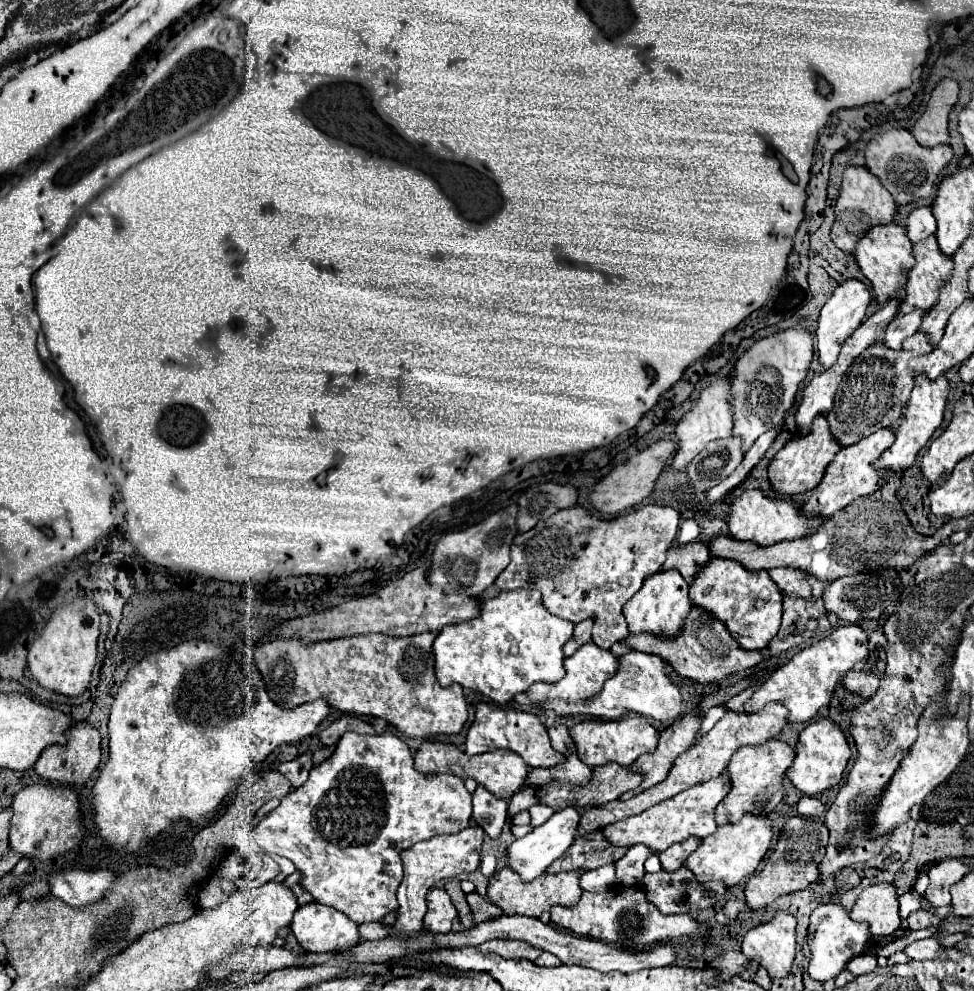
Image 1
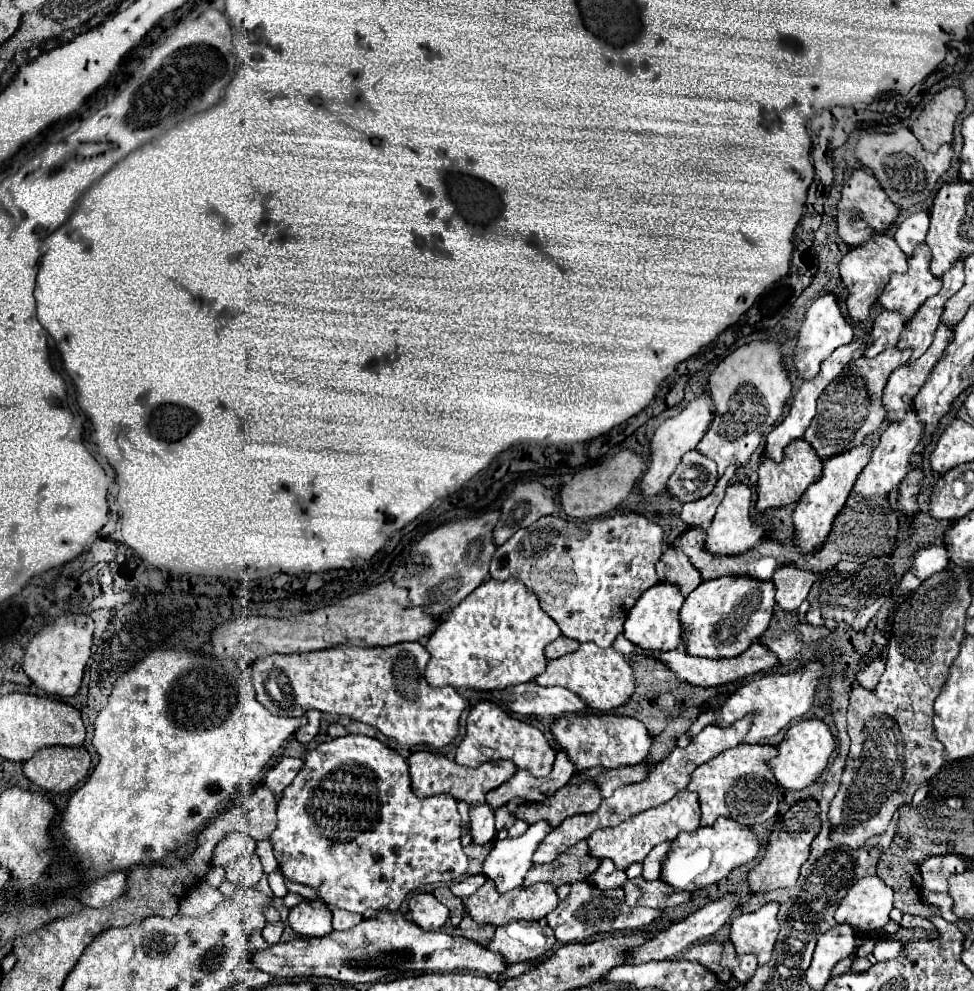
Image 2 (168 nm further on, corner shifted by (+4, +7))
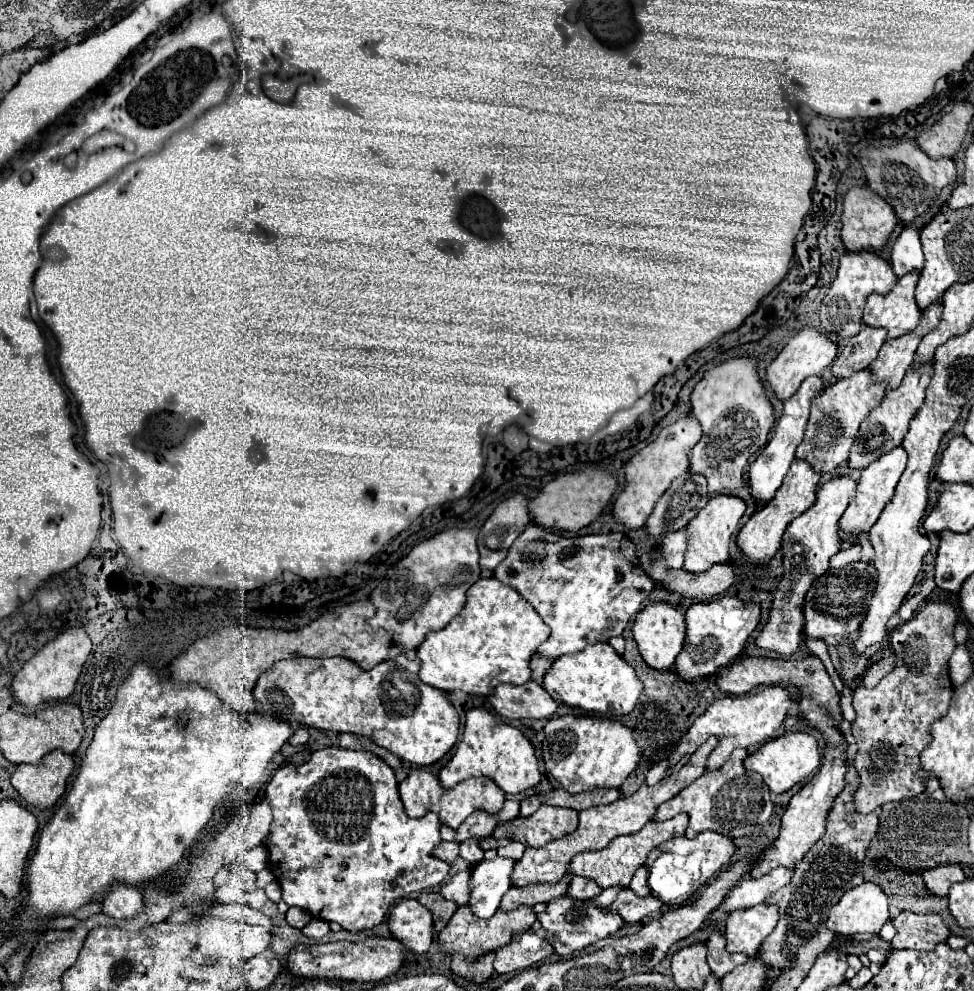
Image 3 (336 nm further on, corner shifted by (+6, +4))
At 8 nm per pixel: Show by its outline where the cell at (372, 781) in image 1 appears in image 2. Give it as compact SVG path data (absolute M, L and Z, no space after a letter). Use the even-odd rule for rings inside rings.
M348 734L322 742L306 754L300 774L278 800L278 822L270 842L284 876L318 888L324 902L356 914L368 908L394 910L414 888L432 882L448 884L466 874L468 858L460 844L462 828L456 806L458 800L448 792L430 798L416 796L408 762L396 750L376 738Z

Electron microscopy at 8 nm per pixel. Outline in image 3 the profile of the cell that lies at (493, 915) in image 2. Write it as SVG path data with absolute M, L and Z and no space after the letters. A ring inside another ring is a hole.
M462 905L462 907L456 909L456 913L452 915L452 919L444 927L444 931L438 933L436 939L438 939L438 943L440 943L440 947L446 955L450 955L450 957L452 955L462 955L466 961L474 961L480 955L486 955L490 951L496 951L496 949L508 945L516 933L530 931L534 921L536 921L536 913L532 911L532 907L518 907L518 909L508 911L508 913L498 911L490 919L478 919L470 913L468 907Z

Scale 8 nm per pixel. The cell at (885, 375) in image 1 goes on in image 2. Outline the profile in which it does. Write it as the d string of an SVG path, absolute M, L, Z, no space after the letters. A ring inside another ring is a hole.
M892 348L880 352L876 358L860 356L846 364L846 372L842 372L842 376L834 380L834 384L826 386L826 390L818 398L818 414L814 416L812 424L804 434L804 438L814 446L822 460L846 452L846 448L862 444L868 434L882 428L882 424L886 422L886 410L882 408L882 392L886 380L898 366L906 364L908 360L910 348L908 350Z

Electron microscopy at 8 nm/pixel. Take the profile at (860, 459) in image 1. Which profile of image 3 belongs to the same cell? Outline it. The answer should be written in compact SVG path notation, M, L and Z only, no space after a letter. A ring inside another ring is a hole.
M836 477L818 491L816 503L808 511L804 511L804 515L800 515L788 525L782 543L784 573L778 579L778 587L772 597L768 623L766 627L762 627L762 631L756 637L756 645L760 649L776 651L782 657L788 657L798 651L804 631L804 615L802 615L804 595L808 593L812 583L830 569L830 559L840 551L838 521L846 511L846 507L850 505L854 493L856 493L856 481L852 477Z

